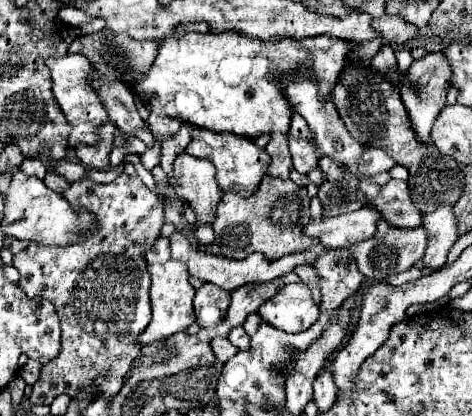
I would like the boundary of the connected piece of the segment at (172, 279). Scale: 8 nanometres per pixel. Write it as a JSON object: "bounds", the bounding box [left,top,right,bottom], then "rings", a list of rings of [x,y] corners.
{"bounds":[138,260,194,344],"rings":[[[168,260],[164,264],[150,264],[148,272],[152,274],[152,286],[150,286],[150,300],[152,300],[152,320],[148,328],[138,338],[140,344],[152,344],[156,340],[164,340],[176,332],[184,332],[194,322],[194,288],[190,286],[188,268],[180,260]]]}

